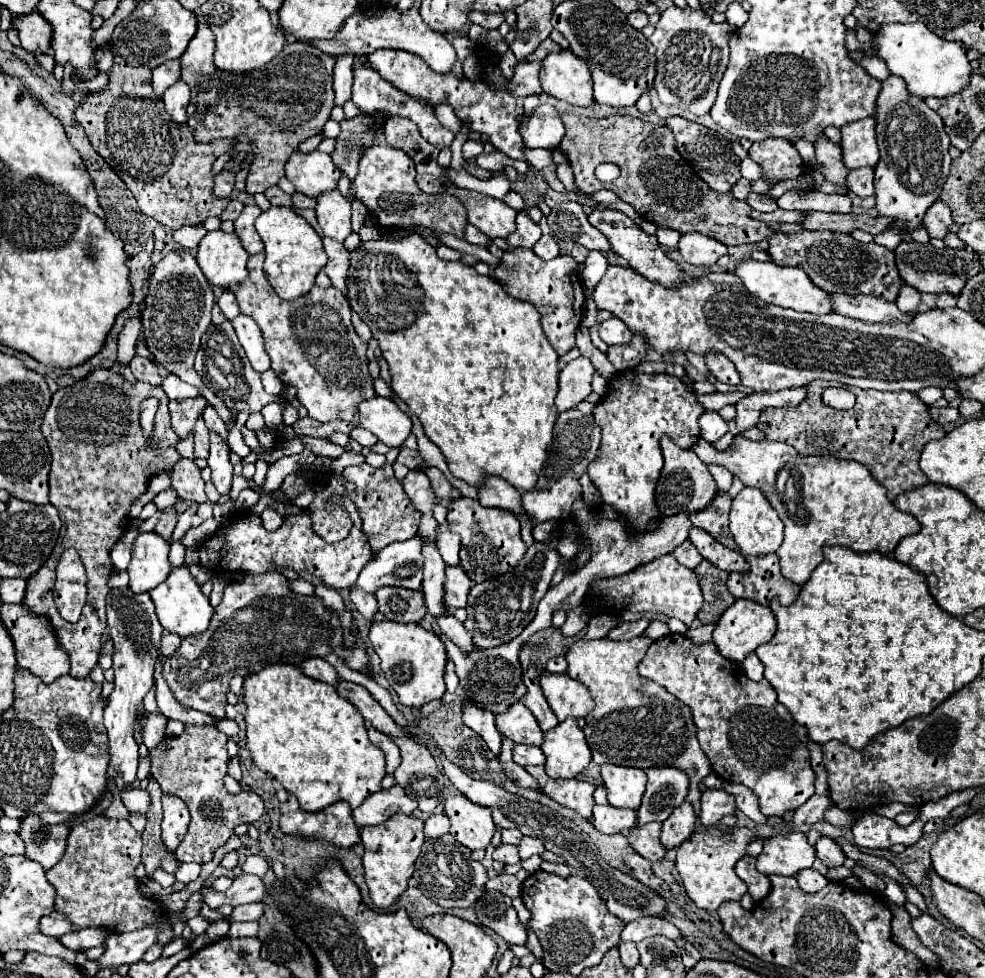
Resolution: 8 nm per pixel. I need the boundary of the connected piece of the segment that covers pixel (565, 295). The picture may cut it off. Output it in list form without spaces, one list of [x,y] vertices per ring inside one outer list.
[[[510,248],[510,252],[504,254],[502,264],[494,270],[496,278],[518,300],[530,302],[542,316],[542,328],[556,350],[558,356],[564,356],[568,350],[574,348],[574,334],[582,322],[582,308],[586,302],[584,288],[578,278],[580,264],[572,256],[558,256],[550,262],[536,258],[532,250],[522,248]]]

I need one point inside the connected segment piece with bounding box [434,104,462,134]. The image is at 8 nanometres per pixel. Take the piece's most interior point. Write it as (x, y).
(444, 113)

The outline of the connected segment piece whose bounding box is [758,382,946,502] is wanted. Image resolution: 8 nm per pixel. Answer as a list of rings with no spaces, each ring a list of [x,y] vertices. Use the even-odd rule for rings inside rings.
[[[830,382],[808,384],[810,390],[806,400],[792,410],[762,410],[758,428],[766,434],[766,440],[786,442],[804,456],[830,454],[836,458],[860,462],[888,490],[888,500],[892,502],[898,494],[926,484],[928,476],[918,466],[920,452],[930,440],[940,440],[946,434],[944,428],[930,418],[928,406],[920,402],[912,392],[876,392],[848,388],[856,396],[856,406],[850,410],[834,410],[822,402],[822,392],[830,386]]]

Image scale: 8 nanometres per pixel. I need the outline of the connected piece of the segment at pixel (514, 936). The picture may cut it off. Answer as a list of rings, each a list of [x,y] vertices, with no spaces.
[[[486,890],[474,904],[478,922],[484,928],[494,930],[498,936],[502,936],[508,944],[524,944],[528,934],[526,928],[520,924],[516,910],[512,906],[512,898]]]

